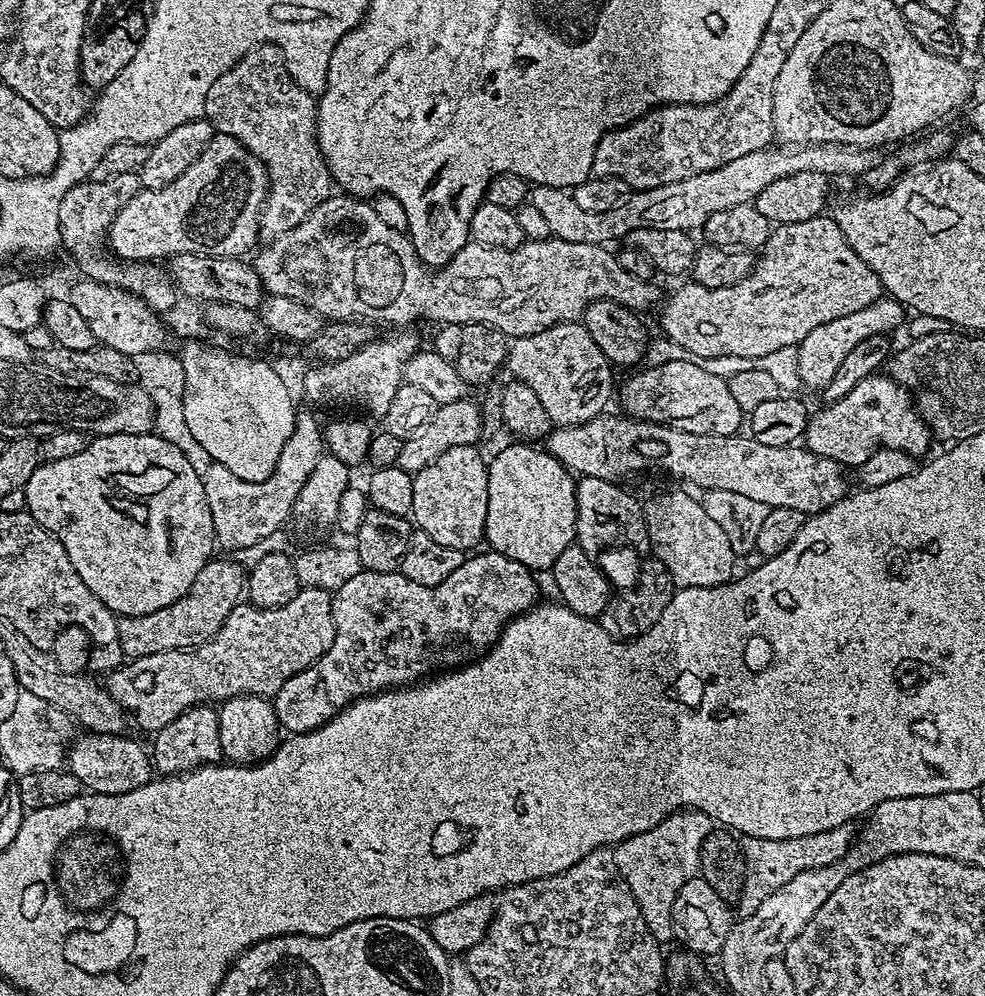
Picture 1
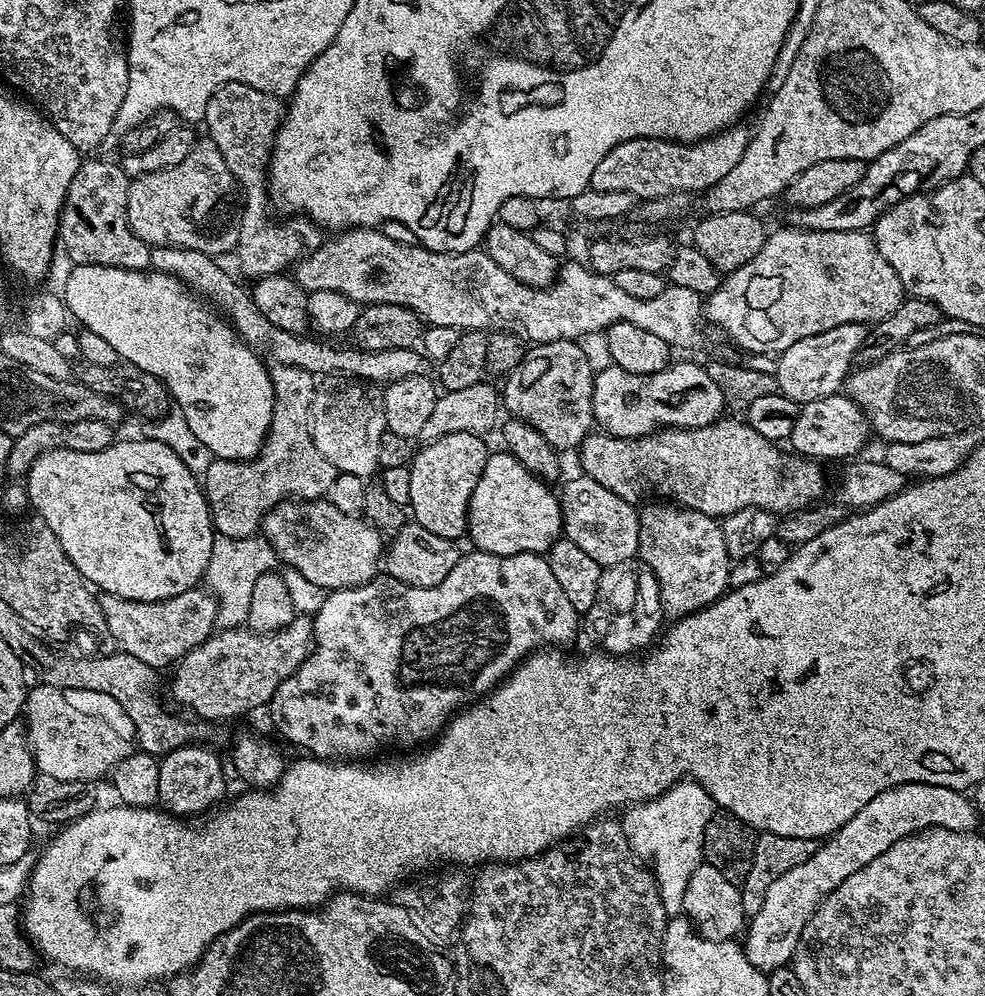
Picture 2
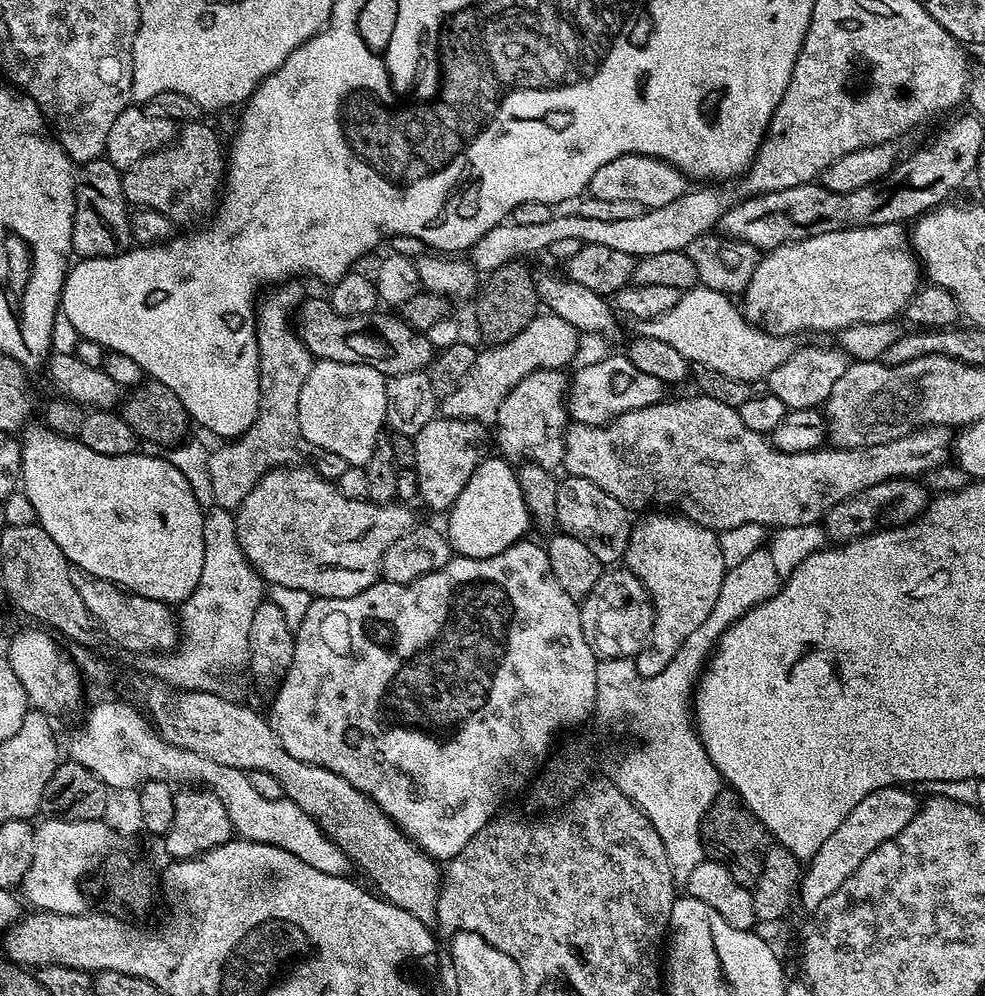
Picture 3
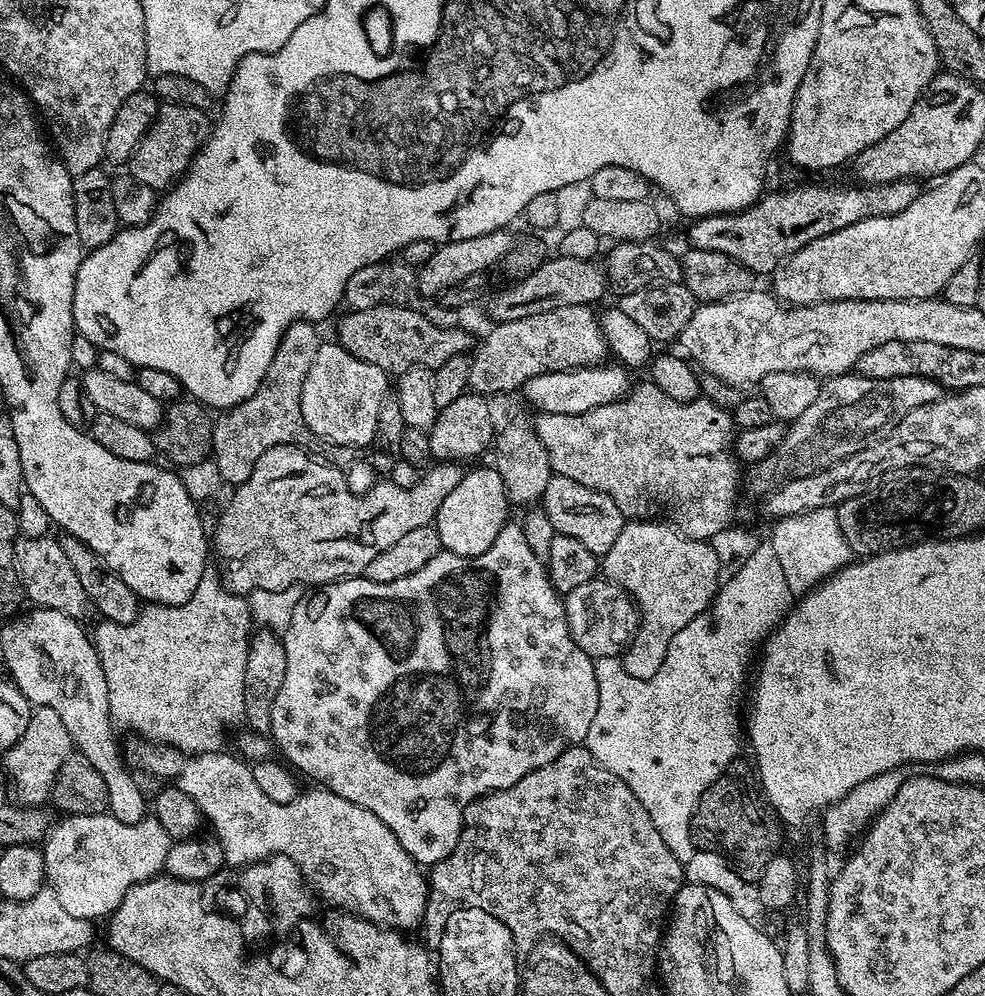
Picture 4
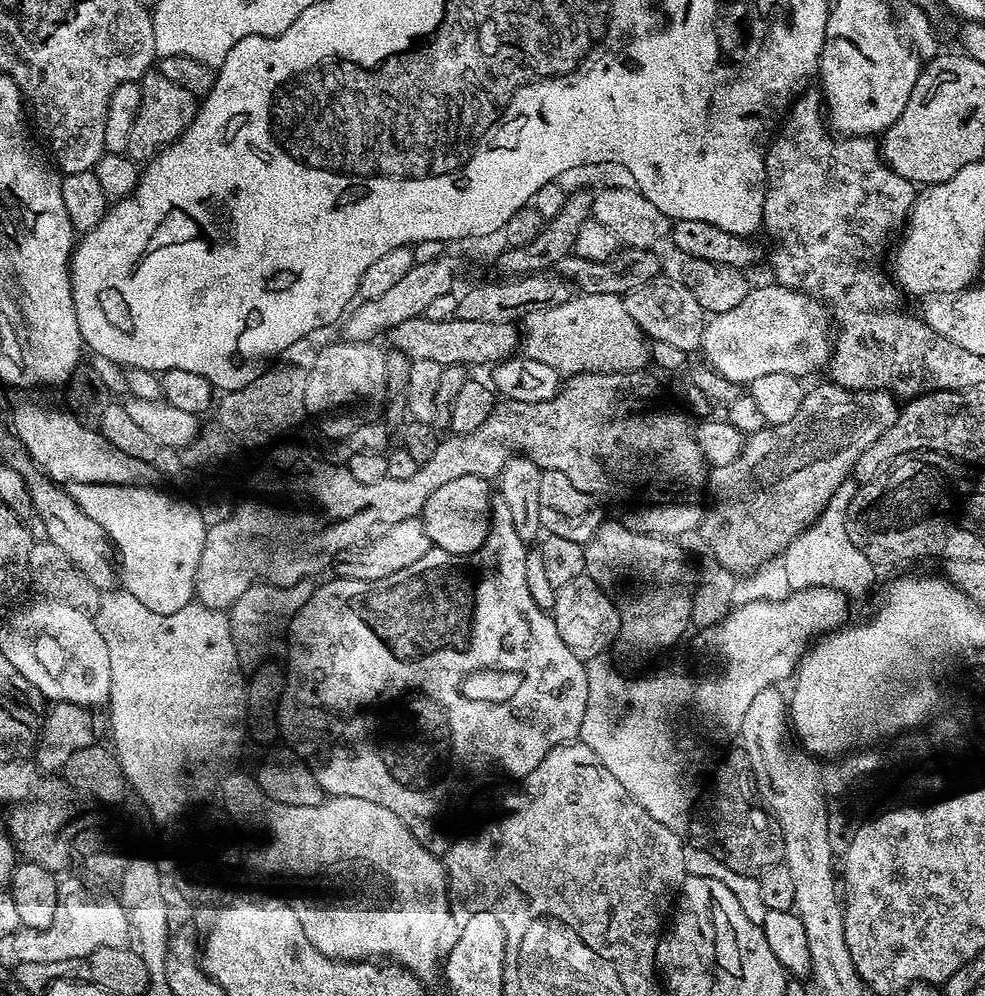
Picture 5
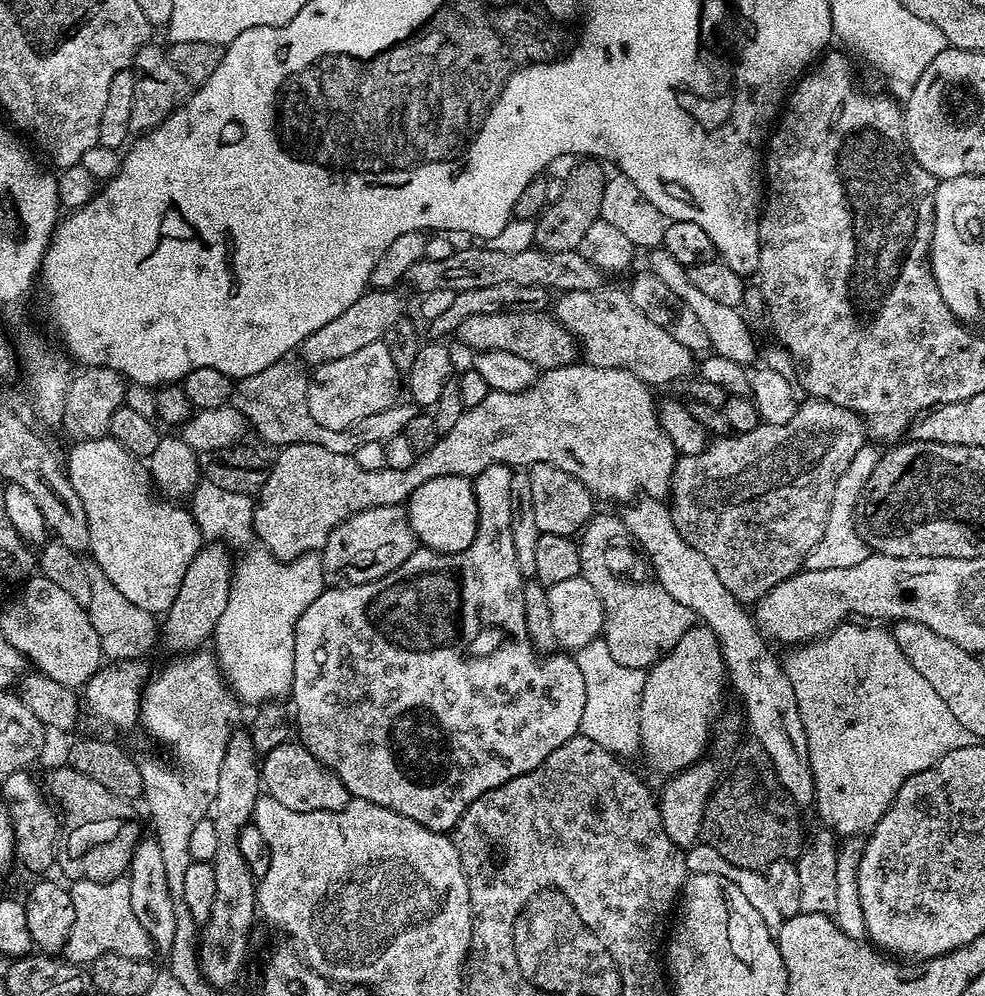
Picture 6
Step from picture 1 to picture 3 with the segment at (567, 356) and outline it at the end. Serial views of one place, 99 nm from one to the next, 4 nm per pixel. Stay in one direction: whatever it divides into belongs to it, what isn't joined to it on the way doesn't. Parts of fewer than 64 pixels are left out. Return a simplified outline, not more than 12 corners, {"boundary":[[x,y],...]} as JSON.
{"boundary":[[531,372],[498,406],[509,461],[564,463],[570,376]]}

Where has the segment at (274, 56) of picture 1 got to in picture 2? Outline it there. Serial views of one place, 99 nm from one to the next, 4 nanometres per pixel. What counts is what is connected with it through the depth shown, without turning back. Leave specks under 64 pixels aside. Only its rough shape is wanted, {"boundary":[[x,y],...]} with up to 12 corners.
{"boundary":[[224,83],[203,125],[241,193],[234,249],[249,280],[322,242],[308,217],[270,220],[268,138],[281,99]]}

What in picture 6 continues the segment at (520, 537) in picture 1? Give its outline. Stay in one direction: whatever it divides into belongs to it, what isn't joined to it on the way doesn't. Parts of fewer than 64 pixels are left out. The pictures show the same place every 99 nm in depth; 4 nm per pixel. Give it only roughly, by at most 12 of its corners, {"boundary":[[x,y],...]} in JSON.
{"boundary":[[439,476],[406,501],[425,549],[466,550],[476,537],[472,480]]}

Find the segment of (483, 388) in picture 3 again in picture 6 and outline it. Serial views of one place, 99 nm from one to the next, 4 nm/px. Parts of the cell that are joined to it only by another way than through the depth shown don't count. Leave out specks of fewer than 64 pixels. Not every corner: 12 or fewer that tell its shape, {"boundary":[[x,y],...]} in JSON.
{"boundary":[[623,287],[563,293],[554,315],[594,366],[649,386],[694,354]]}

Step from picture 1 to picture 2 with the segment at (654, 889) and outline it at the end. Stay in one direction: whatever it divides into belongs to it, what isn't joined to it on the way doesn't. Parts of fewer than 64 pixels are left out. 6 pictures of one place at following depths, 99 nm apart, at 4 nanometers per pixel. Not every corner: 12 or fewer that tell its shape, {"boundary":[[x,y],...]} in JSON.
{"boundary":[[689,778],[623,813],[669,917],[717,812]]}

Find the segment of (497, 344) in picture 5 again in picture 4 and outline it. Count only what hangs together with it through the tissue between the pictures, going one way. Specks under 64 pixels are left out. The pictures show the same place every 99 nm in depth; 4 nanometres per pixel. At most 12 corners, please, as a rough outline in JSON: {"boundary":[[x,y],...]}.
{"boundary":[[385,302],[345,311],[338,342],[398,377],[465,355],[463,327]]}

